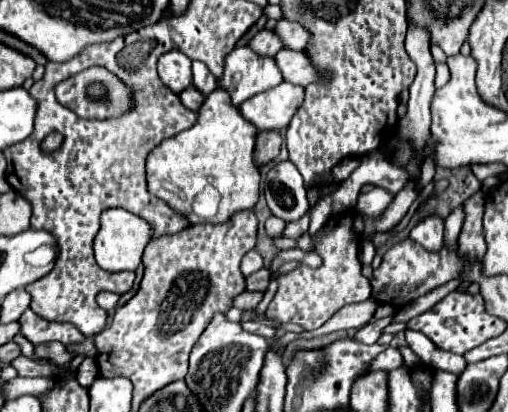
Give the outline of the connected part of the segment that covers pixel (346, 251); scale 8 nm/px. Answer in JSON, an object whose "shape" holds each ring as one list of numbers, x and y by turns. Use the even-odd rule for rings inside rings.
{"shape":[[334,213,322,225,322,229,312,235,314,251,322,257,322,265,318,269,308,266,296,267,290,273,278,275,278,291,266,309,266,317,280,323,296,323,304,329,318,329,324,325,338,309,348,303,358,303,370,297,372,287,370,281,362,275,362,265,358,261,360,251,360,235,354,229,354,213]]}

